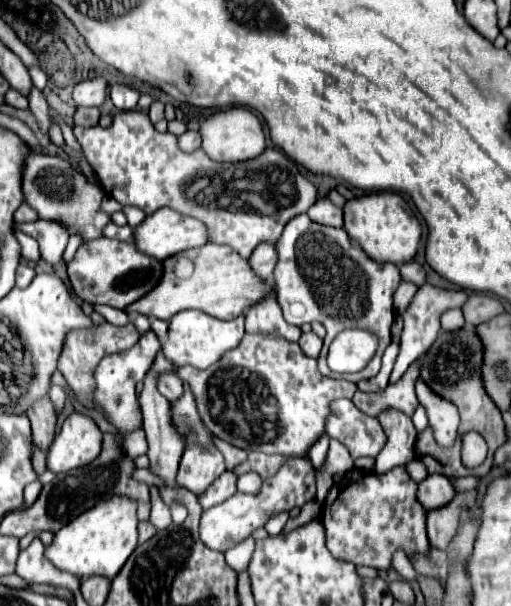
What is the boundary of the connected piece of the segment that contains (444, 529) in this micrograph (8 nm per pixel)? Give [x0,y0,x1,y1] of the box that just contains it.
[426,492,478,550]

